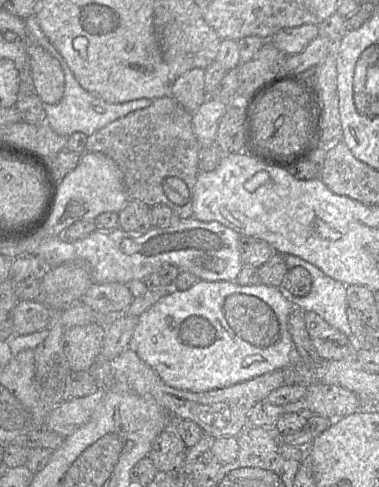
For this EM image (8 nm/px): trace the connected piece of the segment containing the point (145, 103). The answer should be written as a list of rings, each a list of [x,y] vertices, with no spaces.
[[[35,15],[24,19],[24,21],[27,25],[27,30],[31,35],[31,39],[41,45],[59,61],[64,73],[64,90],[62,99],[54,105],[50,105],[41,100],[43,109],[46,113],[46,122],[57,134],[69,137],[75,132],[82,132],[87,136],[90,136],[111,122],[126,116],[128,113],[146,108],[152,104],[154,99],[145,98],[131,100],[124,103],[109,103],[89,93],[80,86],[64,58],[45,36]]]

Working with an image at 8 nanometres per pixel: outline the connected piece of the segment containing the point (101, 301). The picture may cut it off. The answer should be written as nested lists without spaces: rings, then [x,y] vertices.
[[[119,282],[93,283],[81,301],[98,313],[125,311],[133,302],[133,295],[126,284]]]

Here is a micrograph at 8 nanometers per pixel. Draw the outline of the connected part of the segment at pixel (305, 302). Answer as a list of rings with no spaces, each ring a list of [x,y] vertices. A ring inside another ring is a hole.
[[[283,255],[288,268],[304,268],[311,278],[311,290],[304,297],[290,294],[283,286],[280,291],[292,304],[304,312],[315,312],[330,326],[338,329],[349,338],[352,337],[346,310],[346,285],[326,276],[321,270],[309,262],[294,256]]]

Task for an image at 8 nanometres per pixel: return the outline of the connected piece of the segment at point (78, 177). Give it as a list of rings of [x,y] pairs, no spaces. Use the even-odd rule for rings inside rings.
[[[85,151],[77,166],[60,181],[55,181],[55,196],[49,220],[36,235],[20,241],[1,242],[1,255],[19,257],[33,254],[38,246],[51,237],[62,237],[63,231],[82,220],[95,220],[105,212],[119,213],[129,200],[124,178],[118,165],[101,152]]]

